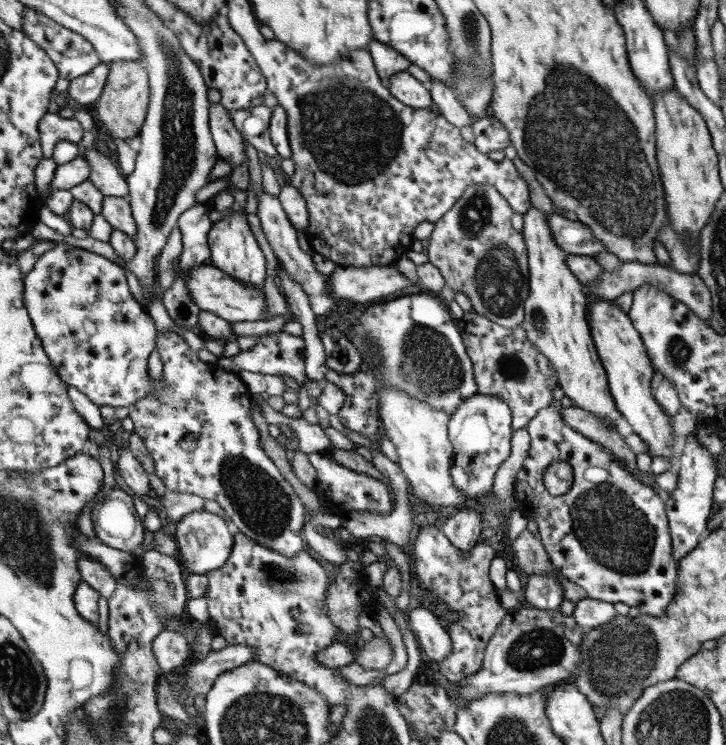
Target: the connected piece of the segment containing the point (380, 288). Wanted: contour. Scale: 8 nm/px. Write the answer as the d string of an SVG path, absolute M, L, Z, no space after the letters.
M394 265L371 268L337 266L331 273L332 296L347 304L364 303L413 285Z

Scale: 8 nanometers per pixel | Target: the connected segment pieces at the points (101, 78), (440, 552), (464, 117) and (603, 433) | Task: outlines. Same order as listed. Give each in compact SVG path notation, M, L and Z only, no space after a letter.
M101 63L89 75L70 82L68 94L77 103L92 106L99 102L112 75L112 64Z
M431 525L420 529L413 552L418 585L423 595L443 599L451 615L455 615L454 620L452 617L447 620L438 614L452 636L453 652L436 666L449 681L455 685L461 684L463 680L469 680L469 676L475 676L483 667L489 641L494 638L497 629L511 611L499 604L500 590L490 578L490 569L497 552L491 546L479 542L471 553L463 553L449 541L442 529L438 530Z
M432 80L429 88L432 90L432 96L435 104L438 106L438 111L445 115L449 123L456 125L459 129L473 124L473 116L457 100L457 96L453 94L453 90L445 86L445 82Z
M574 405L564 408L562 416L577 431L583 432L585 436L588 436L593 441L607 446L629 468L636 468L645 484L654 482L654 485L657 485L655 475L638 468L637 455L625 444L624 438L617 432L615 424L608 424L602 416L596 416L596 414L588 410L583 410Z

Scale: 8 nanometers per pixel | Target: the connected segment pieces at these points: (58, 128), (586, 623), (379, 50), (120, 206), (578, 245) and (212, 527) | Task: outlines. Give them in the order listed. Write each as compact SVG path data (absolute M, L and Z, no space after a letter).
M47 114L40 122L41 142L44 146L44 156L53 158L57 142L69 140L69 142L81 143L83 140L83 126L74 117L65 119L59 114Z
M589 597L578 601L573 617L575 617L581 628L585 628L586 630L599 628L599 626L608 624L619 616L615 612L613 604Z
M376 38L372 40L371 47L367 48L367 51L373 58L375 70L385 88L391 86L391 78L395 74L407 71L407 68L412 65L411 60L405 54Z
M105 196L101 215L111 224L113 229L122 230L133 240L136 239L138 224L128 198Z
M558 211L555 214L549 213L548 224L551 224L557 244L568 254L594 257L599 252L608 252L606 246L584 222L569 220Z
M200 510L184 516L176 524L173 538L179 546L179 552L185 561L183 567L190 574L207 575L211 571L225 567L232 558L233 548L236 546L234 527L217 514Z

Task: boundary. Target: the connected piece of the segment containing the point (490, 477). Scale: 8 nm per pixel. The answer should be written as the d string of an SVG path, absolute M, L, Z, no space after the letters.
M477 393L467 399L452 415L449 434L455 446L452 459L452 477L454 483L468 496L487 494L493 490L500 466L512 454L512 408L500 397Z

